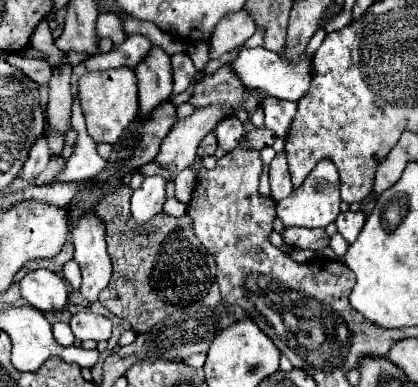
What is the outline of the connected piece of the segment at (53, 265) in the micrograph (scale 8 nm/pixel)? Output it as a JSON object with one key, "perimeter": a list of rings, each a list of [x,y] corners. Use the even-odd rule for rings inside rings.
{"perimeter":[[[68,242],[68,244],[62,248],[62,252],[60,252],[58,256],[50,258],[50,260],[30,260],[30,262],[26,264],[26,268],[28,268],[28,270],[46,268],[46,270],[50,270],[50,272],[60,274],[62,268],[64,268],[64,264],[66,264],[68,260],[72,260],[72,252],[74,252],[74,246],[72,246],[72,242]]]}

